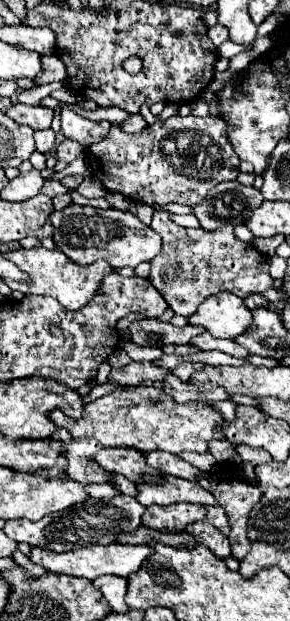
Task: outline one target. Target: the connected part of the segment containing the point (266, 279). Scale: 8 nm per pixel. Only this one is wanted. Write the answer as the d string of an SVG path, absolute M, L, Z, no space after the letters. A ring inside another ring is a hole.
M155 210L151 228L161 234L163 250L155 260L151 260L153 286L163 294L169 308L175 314L191 316L209 296L227 290L241 298L249 294L261 294L273 288L273 278L269 276L267 256L261 254L253 244L245 244L235 236L233 224L225 224L213 232L203 228L183 228L171 220L165 210Z

